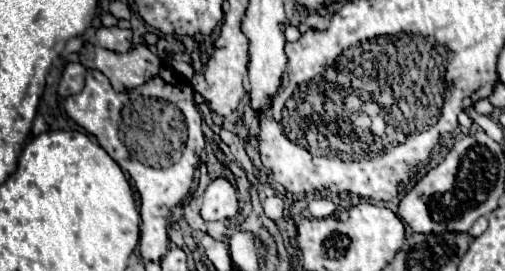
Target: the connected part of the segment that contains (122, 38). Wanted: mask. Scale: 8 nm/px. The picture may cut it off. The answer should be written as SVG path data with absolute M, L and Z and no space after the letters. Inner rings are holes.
M101 26L95 36L101 48L115 52L127 52L127 48L131 48L131 30L123 30L119 26L111 26L111 28Z

